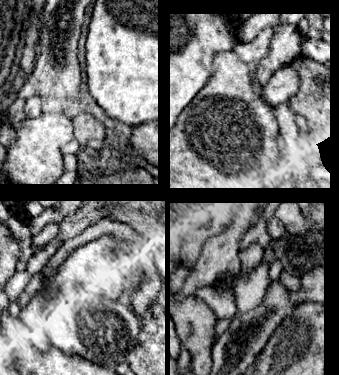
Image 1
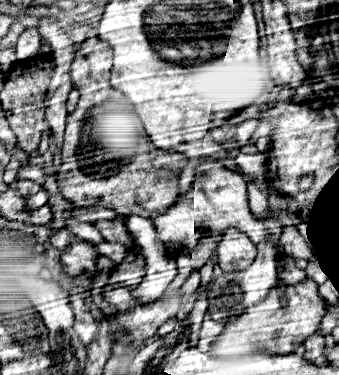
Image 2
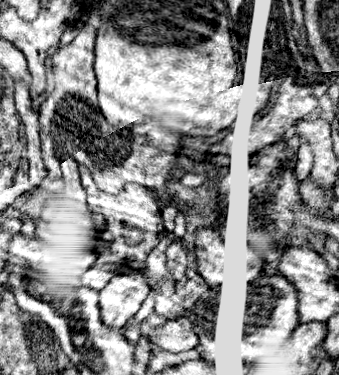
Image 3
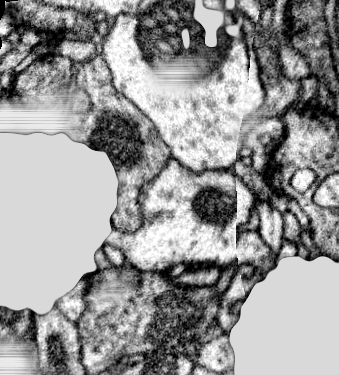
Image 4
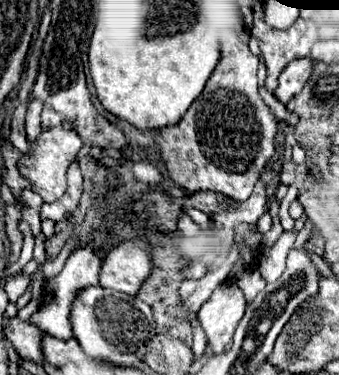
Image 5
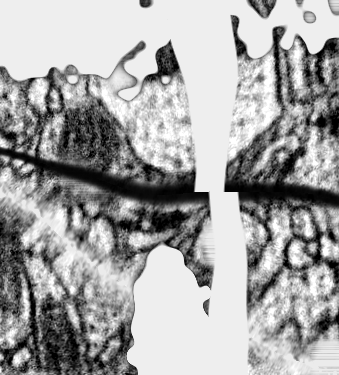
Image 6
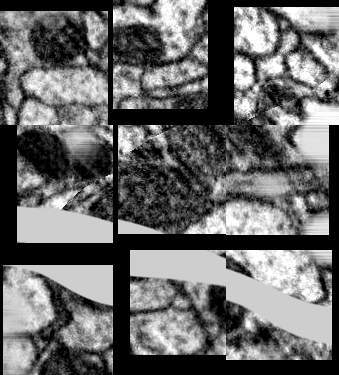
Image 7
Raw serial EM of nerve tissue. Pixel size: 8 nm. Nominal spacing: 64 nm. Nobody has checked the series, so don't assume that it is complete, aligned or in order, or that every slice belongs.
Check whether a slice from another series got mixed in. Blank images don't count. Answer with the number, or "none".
7

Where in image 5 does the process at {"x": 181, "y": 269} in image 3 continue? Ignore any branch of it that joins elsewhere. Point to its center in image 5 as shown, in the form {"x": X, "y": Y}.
{"x": 195, "y": 268}

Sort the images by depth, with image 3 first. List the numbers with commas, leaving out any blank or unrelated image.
3, 5, 1, 2, 6, 4

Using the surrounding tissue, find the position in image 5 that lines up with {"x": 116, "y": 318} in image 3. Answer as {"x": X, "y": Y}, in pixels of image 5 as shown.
{"x": 218, "y": 341}

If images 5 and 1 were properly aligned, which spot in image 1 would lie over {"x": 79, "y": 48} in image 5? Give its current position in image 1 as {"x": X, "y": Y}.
{"x": 76, "y": 39}

